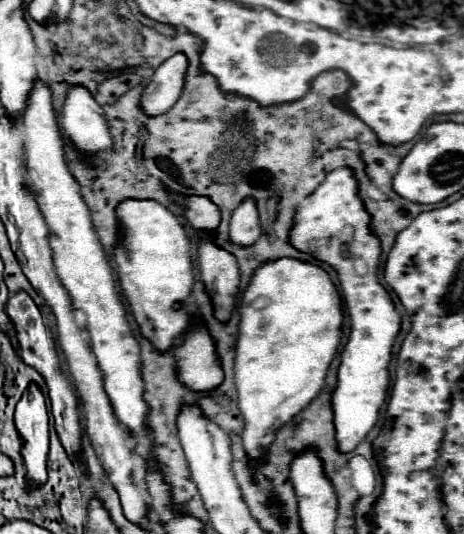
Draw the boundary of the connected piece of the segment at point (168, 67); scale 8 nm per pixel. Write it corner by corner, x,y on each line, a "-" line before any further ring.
178,52
164,64
160,64
152,76
152,82
142,92
140,108
150,116
162,114
168,108
172,108
176,100
182,96
186,68
188,60
184,52

